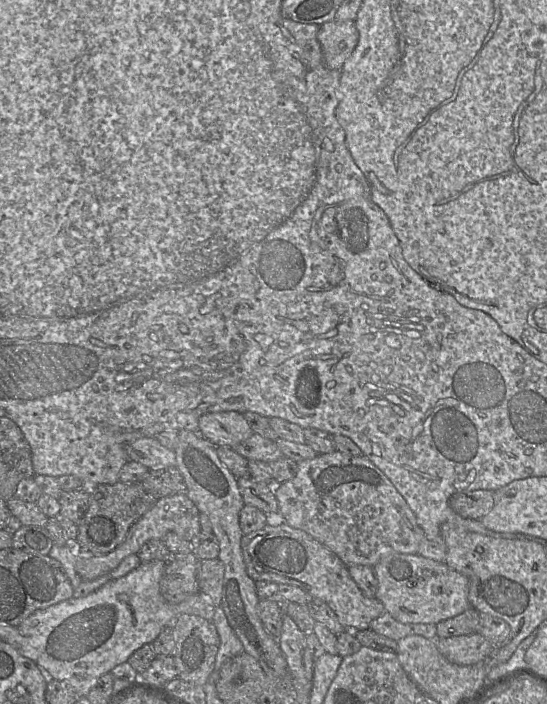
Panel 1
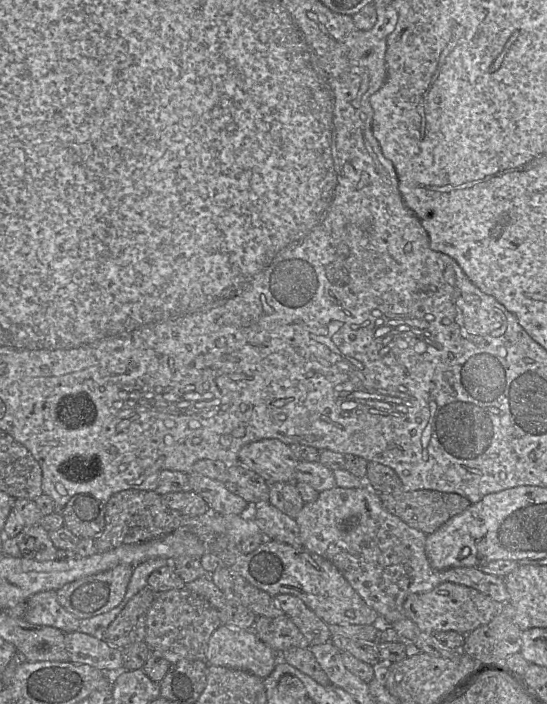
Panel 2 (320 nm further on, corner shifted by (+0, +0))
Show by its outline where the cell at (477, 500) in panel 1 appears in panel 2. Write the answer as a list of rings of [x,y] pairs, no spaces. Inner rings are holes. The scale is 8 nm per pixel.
[[[428,489],[379,493],[379,496],[388,512],[426,535],[433,533],[471,505],[467,498],[457,493]]]

